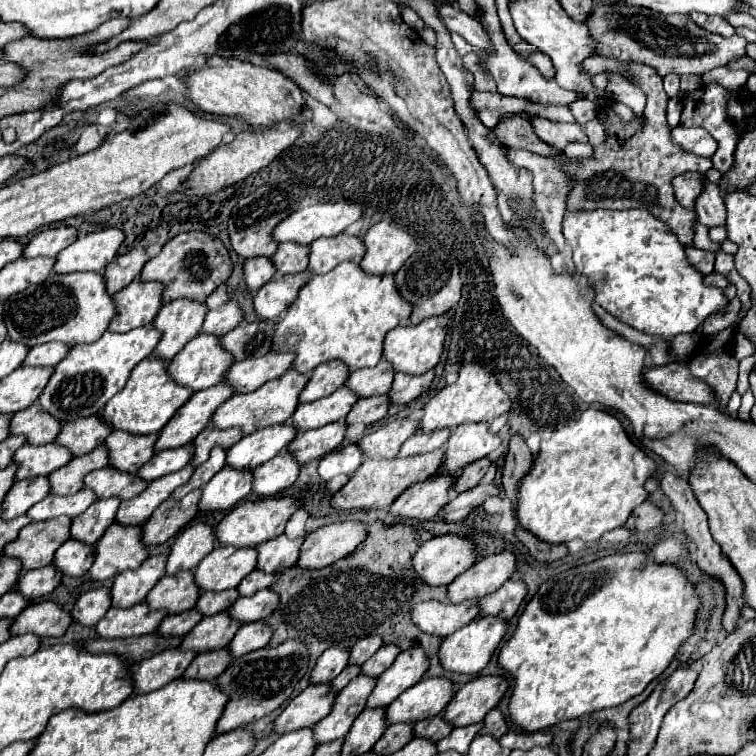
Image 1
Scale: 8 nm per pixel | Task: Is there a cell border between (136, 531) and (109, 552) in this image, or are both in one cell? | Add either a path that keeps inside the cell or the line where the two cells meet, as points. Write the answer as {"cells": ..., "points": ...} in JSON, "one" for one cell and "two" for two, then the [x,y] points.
{"cells":"one","points":[[121,550]]}

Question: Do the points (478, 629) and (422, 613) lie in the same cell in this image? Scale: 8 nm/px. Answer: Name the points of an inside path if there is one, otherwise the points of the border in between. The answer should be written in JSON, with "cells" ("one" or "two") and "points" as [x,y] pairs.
{"cells":"two","points":[[444,637],[450,636],[459,628],[470,624],[475,618],[480,617],[481,614]]}

